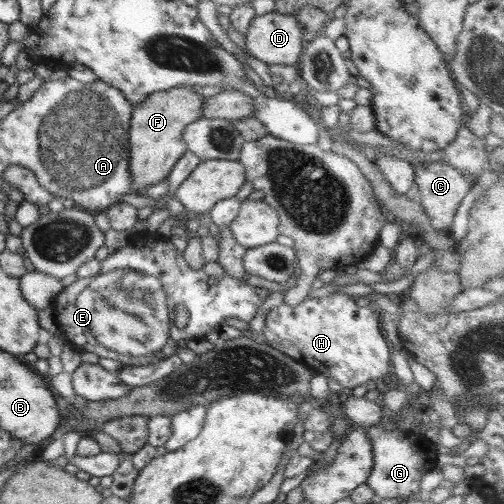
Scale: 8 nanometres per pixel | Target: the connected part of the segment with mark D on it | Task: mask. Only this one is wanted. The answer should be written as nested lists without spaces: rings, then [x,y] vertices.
[[[272,11],[254,15],[245,36],[245,51],[266,64],[298,67],[304,39],[295,15]]]

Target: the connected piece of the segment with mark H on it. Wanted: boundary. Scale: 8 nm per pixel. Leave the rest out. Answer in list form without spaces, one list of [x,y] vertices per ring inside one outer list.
[[[334,293],[333,295],[316,295],[306,297],[298,306],[288,306],[286,303],[281,304],[278,307],[274,307],[267,313],[265,317],[265,327],[262,334],[266,337],[266,344],[272,348],[278,349],[280,352],[283,352],[286,356],[293,358],[296,362],[306,365],[315,373],[323,374],[325,377],[333,378],[336,382],[339,382],[340,385],[344,388],[354,389],[356,386],[366,385],[368,380],[377,380],[381,376],[386,376],[388,370],[390,370],[391,365],[391,353],[392,347],[388,344],[387,339],[384,339],[384,336],[381,332],[381,313],[372,306],[362,307],[358,306],[355,298],[351,297],[346,293]]]

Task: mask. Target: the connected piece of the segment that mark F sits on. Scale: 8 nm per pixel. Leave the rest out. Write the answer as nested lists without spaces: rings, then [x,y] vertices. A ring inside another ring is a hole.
[[[172,87],[146,96],[142,103],[131,110],[129,128],[129,171],[133,192],[144,194],[147,186],[163,181],[178,159],[187,151],[183,139],[185,126],[203,116],[205,96],[195,93],[193,87]]]

